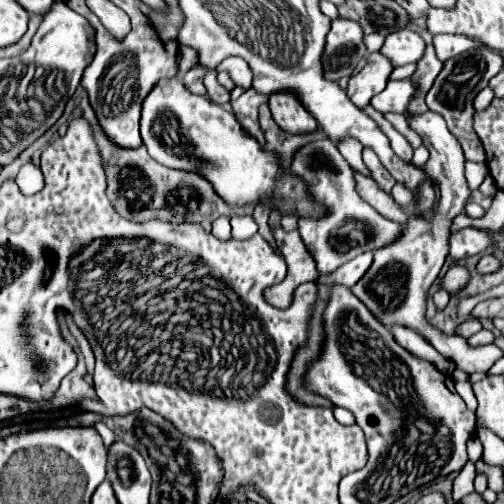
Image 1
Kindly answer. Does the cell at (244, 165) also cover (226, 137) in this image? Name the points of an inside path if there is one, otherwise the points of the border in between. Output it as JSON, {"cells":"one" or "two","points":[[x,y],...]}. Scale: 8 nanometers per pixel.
{"cells":"one","points":[[232,153]]}

